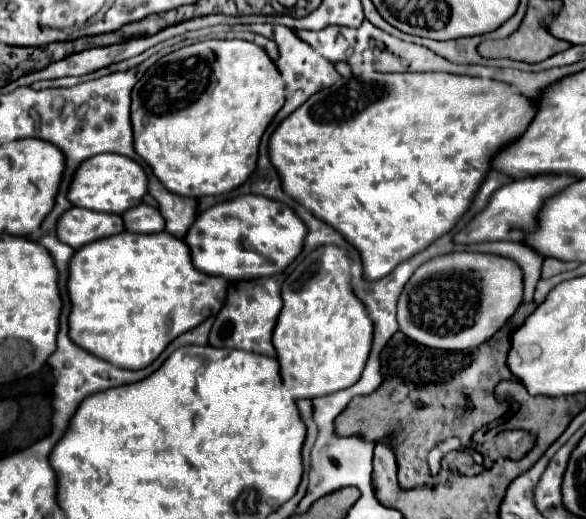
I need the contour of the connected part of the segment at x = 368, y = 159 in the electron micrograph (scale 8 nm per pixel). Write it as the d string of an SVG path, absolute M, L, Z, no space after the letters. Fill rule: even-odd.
M374 72L372 76L368 74L366 78L354 76L350 80L334 84L334 86L324 88L324 90L316 92L314 96L310 96L296 112L292 112L288 118L284 118L280 122L280 126L276 128L276 132L270 138L268 154L270 154L272 166L280 174L284 192L288 196L292 196L298 204L306 206L318 220L322 220L328 226L332 226L334 230L338 230L358 250L360 260L362 260L362 268L364 268L364 280L374 282L374 280L388 276L388 272L392 272L396 268L396 264L412 258L416 252L422 252L436 238L440 238L442 234L446 234L454 228L458 218L472 204L472 198L474 198L482 178L490 170L492 156L500 150L500 146L506 146L508 142L516 140L528 128L530 120L534 118L534 110L536 110L534 100L524 98L518 92L512 92L512 88L508 88L506 84L500 84L494 80L456 76L456 74L446 74L446 72L422 72L422 74L416 74L416 72L412 72L412 74Z

